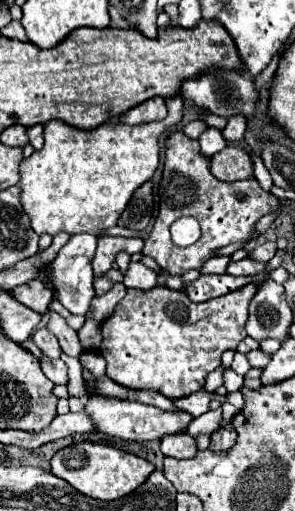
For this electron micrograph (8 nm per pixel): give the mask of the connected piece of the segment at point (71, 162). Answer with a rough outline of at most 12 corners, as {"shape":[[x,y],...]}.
{"shape":[[183,118],[45,124],[21,164],[37,234],[117,224]]}

